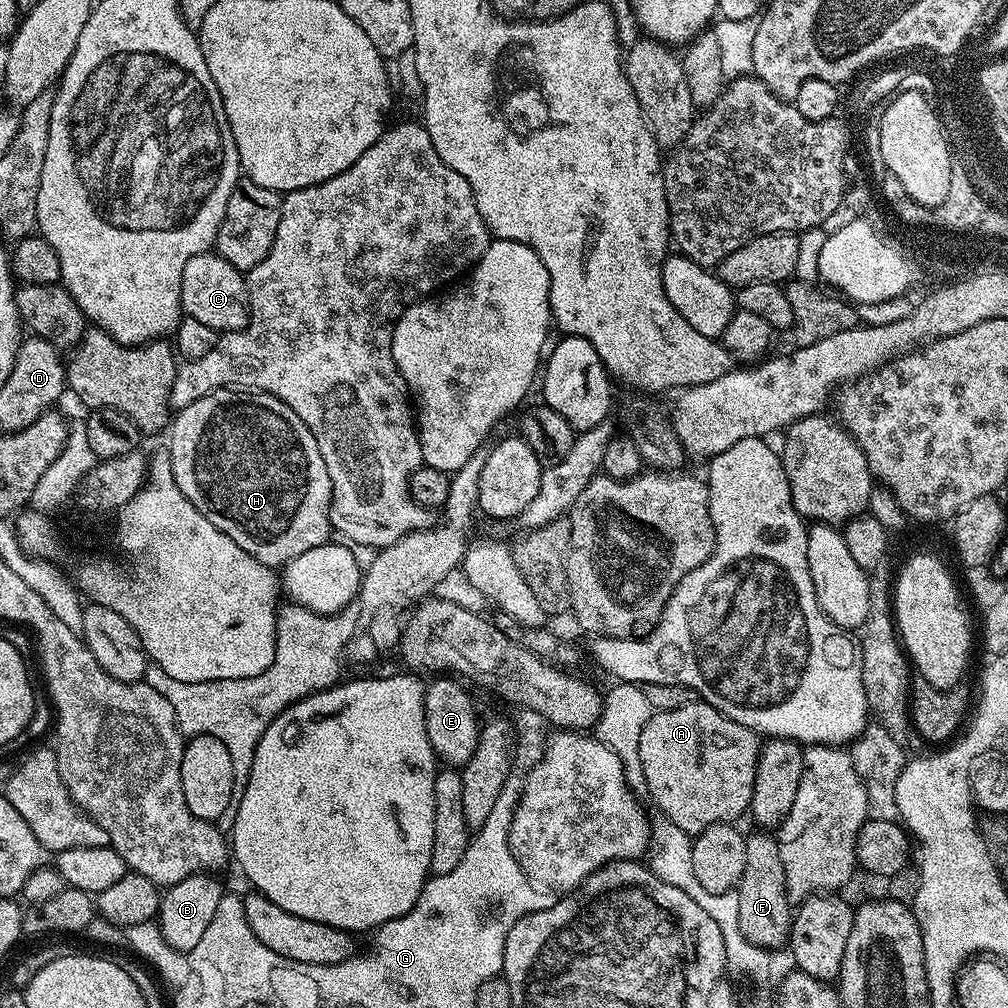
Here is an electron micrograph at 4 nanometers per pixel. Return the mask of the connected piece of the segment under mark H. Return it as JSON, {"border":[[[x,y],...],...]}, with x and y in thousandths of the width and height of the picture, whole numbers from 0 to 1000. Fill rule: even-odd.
{"border":[[[215,385],[196,395],[196,399],[188,399],[188,403],[178,406],[166,433],[165,447],[171,456],[177,486],[181,486],[220,530],[236,538],[236,542],[256,558],[281,562],[304,550],[304,546],[326,539],[328,532],[325,531],[331,528],[327,514],[327,470],[323,458],[319,458],[315,438],[312,438],[312,431],[308,431],[304,419],[300,419],[284,399],[263,389]]]}

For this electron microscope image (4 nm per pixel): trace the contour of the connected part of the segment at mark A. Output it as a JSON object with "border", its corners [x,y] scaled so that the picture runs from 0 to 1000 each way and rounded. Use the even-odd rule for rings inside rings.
{"border":[[[688,696],[669,704],[648,705],[641,724],[637,724],[637,736],[633,736],[635,763],[639,769],[637,778],[643,781],[648,796],[655,801],[654,809],[669,815],[678,825],[689,827],[709,817],[725,817],[742,806],[755,741],[756,734],[751,727],[720,712],[703,698]]]}

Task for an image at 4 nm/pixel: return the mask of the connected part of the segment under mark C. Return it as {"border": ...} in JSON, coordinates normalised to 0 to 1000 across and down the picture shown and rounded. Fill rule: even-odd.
{"border":[[[207,248],[188,256],[181,268],[179,285],[179,305],[182,313],[196,315],[203,323],[212,323],[214,328],[237,329],[246,322],[248,303],[244,297],[243,275],[224,256]]]}

